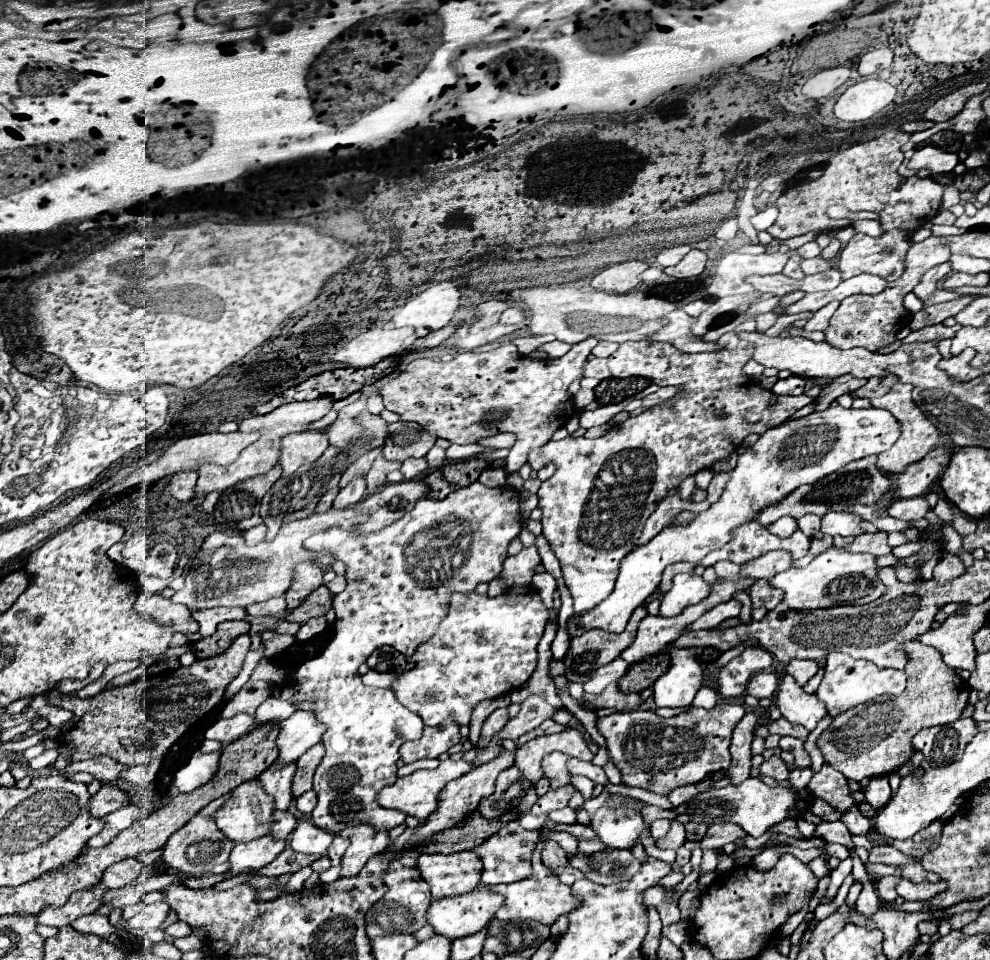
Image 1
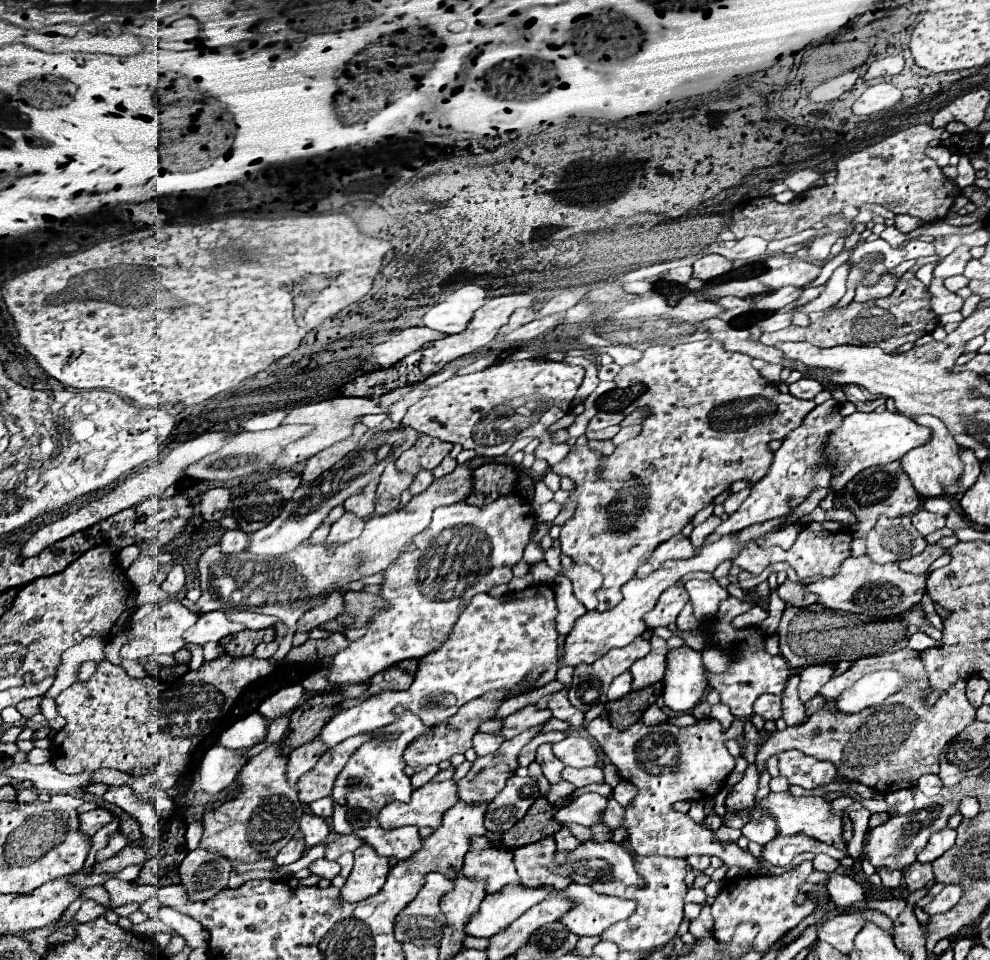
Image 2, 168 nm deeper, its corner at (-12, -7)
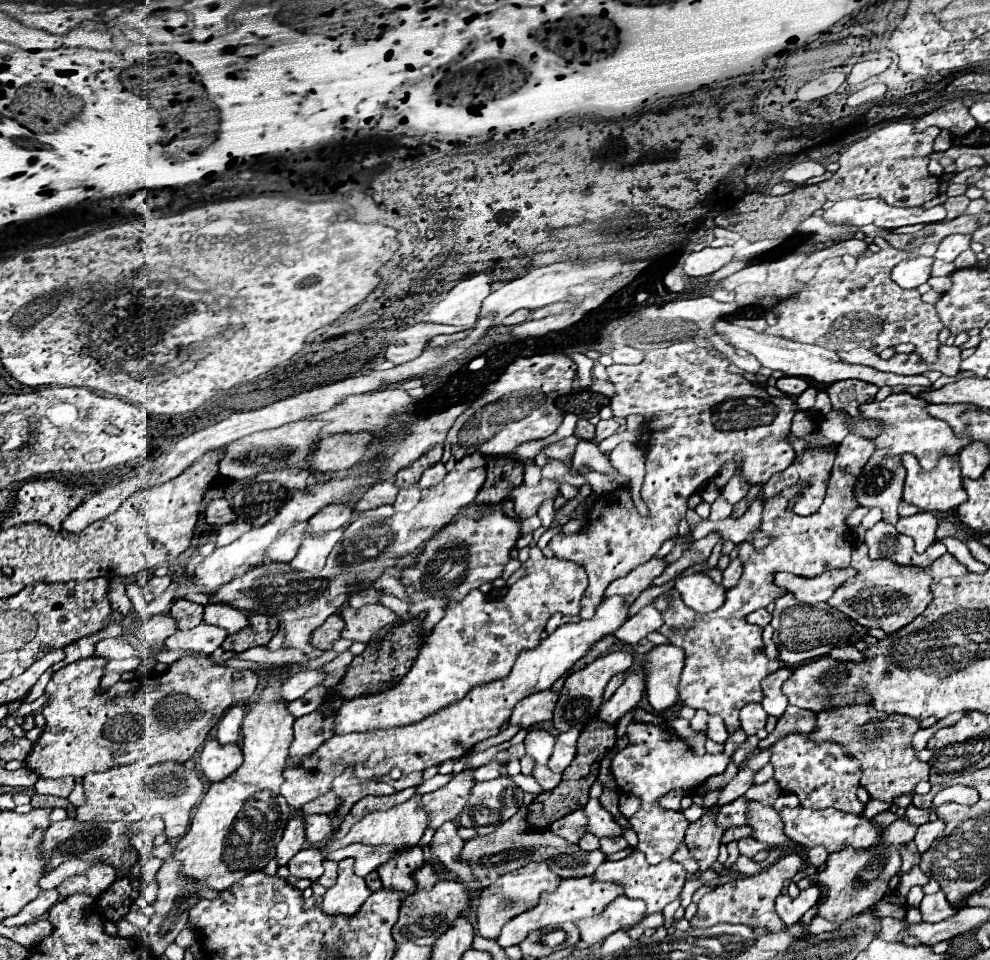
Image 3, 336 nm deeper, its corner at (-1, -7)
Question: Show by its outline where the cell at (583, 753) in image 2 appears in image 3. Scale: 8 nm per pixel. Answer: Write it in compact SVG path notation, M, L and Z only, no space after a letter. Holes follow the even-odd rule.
M556 741L550 761L548 761L548 769L554 773L562 773L572 763L572 757L576 757L576 747L568 747L568 745Z

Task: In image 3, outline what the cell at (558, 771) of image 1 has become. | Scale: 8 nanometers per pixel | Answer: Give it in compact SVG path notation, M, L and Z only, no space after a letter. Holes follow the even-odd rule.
M532 727L528 731L526 739L524 739L526 753L532 755L536 759L536 763L540 763L540 765L546 765L548 763L554 743L556 743L556 737L552 737L548 731L536 729L536 727Z

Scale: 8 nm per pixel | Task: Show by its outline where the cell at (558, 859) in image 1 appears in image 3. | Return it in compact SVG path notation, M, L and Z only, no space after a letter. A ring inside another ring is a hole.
M576 809L576 811L560 817L558 821L554 821L550 825L550 831L554 835L564 837L568 843L576 845L588 833L588 817L584 815L584 809Z

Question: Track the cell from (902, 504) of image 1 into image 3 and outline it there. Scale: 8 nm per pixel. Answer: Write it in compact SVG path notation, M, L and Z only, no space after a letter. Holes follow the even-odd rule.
M924 511L912 517L902 517L896 523L898 533L908 535L916 541L916 553L924 553L936 541L934 537L936 527L938 527L938 517L934 513L924 513Z

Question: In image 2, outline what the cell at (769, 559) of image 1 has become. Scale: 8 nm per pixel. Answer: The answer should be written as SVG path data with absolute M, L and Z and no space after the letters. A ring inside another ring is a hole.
M741 571L741 573L739 573L739 585L741 585L741 589L753 589L753 587L759 585L761 581L765 581L765 573L759 575L759 577L753 577L753 575L747 573L747 571Z

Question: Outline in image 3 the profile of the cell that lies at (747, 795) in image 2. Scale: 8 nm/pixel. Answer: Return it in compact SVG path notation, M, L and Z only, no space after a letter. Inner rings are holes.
M718 807L706 809L702 819L690 823L686 831L686 845L690 849L692 859L698 863L698 871L710 869L710 865L718 859L718 847L724 829L716 825L716 813Z

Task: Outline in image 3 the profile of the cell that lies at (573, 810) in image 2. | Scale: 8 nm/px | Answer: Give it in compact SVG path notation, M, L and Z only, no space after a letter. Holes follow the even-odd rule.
M588 799L584 805L584 811L588 813L588 829L590 833L602 837L620 837L622 827L616 823L616 819L600 805L598 799Z

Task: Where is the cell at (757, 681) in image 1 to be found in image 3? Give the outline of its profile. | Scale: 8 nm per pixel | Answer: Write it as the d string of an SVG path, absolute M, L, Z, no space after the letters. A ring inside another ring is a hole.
M752 703L752 705L746 705L742 711L740 711L740 723L742 723L742 729L746 735L754 735L758 729L766 727L766 711L762 709L760 703Z

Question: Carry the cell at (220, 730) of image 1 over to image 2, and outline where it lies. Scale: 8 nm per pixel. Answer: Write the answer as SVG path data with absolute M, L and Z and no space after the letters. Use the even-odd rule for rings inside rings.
M251 713L247 717L239 719L237 723L233 723L221 735L219 743L227 749L247 751L265 739L265 731L267 731L267 721L263 717L259 717L259 713Z

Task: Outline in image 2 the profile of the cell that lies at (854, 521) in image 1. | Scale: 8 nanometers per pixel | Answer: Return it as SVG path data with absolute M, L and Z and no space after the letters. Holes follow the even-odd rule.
M879 517L875 527L867 535L867 555L875 563L889 563L919 555L927 547L927 541L913 527L911 519Z

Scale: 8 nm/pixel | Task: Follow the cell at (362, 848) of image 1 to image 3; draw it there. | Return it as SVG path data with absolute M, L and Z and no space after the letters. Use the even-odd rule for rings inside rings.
M344 859L338 863L338 879L326 891L322 911L326 915L346 915L352 917L360 905L370 897L370 889L366 887L364 879L360 879L354 869L352 861Z

